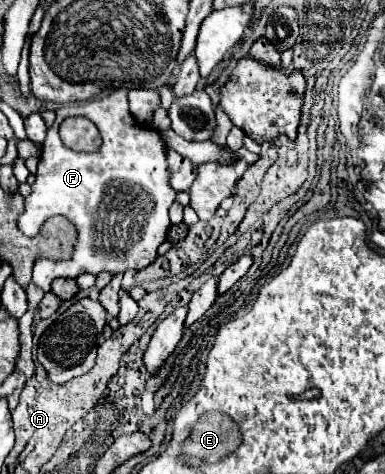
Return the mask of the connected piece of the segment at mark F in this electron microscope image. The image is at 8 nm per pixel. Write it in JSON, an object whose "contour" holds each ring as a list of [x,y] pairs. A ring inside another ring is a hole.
{"contour":[[[115,89],[113,93],[105,97],[95,97],[91,101],[73,103],[59,107],[55,123],[47,129],[47,137],[43,141],[43,153],[39,157],[39,169],[37,169],[37,181],[31,185],[31,195],[25,199],[25,213],[18,219],[18,227],[26,236],[36,236],[41,225],[47,217],[53,215],[65,215],[71,223],[77,225],[79,237],[77,245],[81,249],[75,249],[73,257],[67,261],[51,261],[51,259],[37,259],[33,267],[33,283],[41,287],[43,291],[49,291],[53,279],[57,277],[71,277],[75,279],[81,273],[119,273],[129,269],[143,269],[157,257],[157,247],[165,241],[169,221],[169,207],[175,201],[175,191],[169,185],[167,175],[167,159],[165,159],[165,143],[161,141],[159,133],[151,133],[145,125],[139,125],[133,121],[127,105],[127,89]],[[71,115],[83,115],[87,119],[93,119],[95,127],[101,133],[103,145],[97,153],[77,153],[65,147],[59,139],[59,123]]]}

